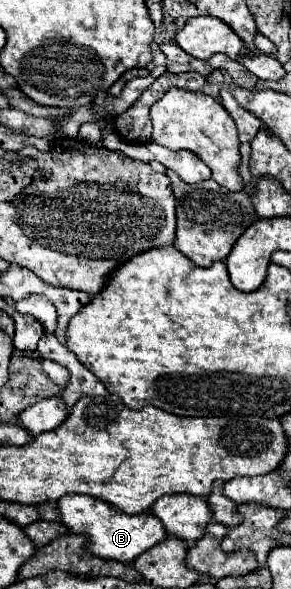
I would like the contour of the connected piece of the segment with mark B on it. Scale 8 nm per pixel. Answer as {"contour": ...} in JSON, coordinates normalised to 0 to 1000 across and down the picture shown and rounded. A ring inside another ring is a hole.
{"contour":[[[237,840],[203,847],[203,871],[210,871],[210,888],[237,895],[251,905],[306,912],[306,929],[299,935],[354,946],[354,949],[395,949],[423,956],[464,952],[485,939],[505,932],[533,929],[574,912],[574,902],[560,888],[519,874],[519,868],[498,868],[498,874],[416,874],[402,861],[375,861],[347,847],[320,847],[306,840]]]}

